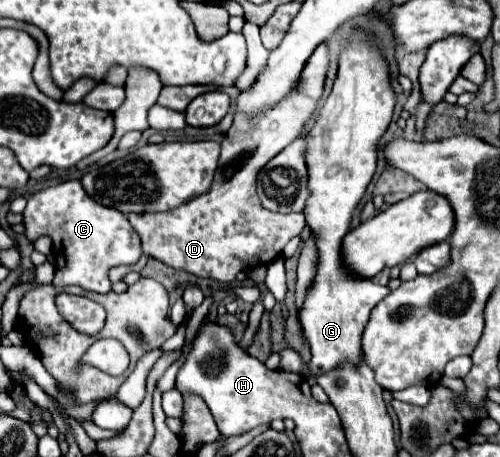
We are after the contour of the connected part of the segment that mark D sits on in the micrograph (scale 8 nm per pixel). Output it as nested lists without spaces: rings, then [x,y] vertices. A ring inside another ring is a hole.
[[[320,43],[304,65],[300,83],[296,85],[296,91],[288,95],[288,99],[282,99],[268,111],[260,111],[256,119],[234,115],[232,127],[222,141],[222,153],[212,189],[206,195],[196,197],[166,213],[130,213],[128,219],[142,239],[144,255],[136,265],[112,267],[110,281],[122,281],[124,275],[128,275],[130,271],[140,271],[146,265],[148,255],[174,269],[184,269],[218,283],[232,283],[242,269],[254,269],[276,259],[282,253],[282,247],[292,237],[302,233],[306,223],[302,213],[278,215],[266,211],[256,195],[256,175],[260,173],[260,167],[264,167],[264,163],[268,163],[286,145],[302,135],[306,123],[318,107],[318,99],[324,93],[328,67],[328,45]]]

